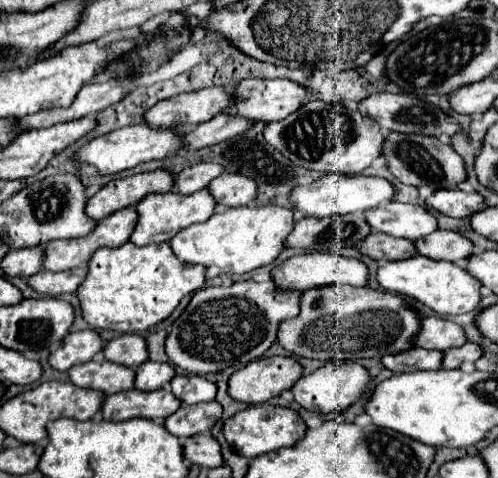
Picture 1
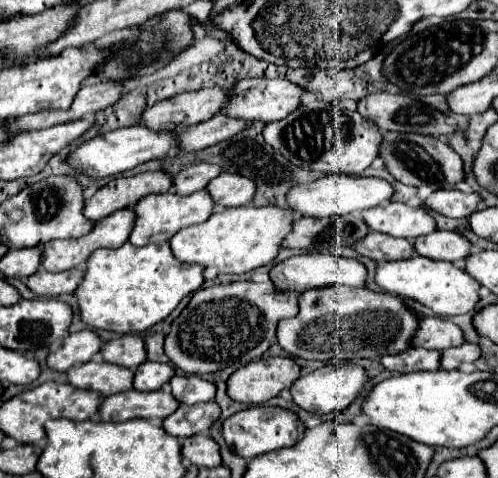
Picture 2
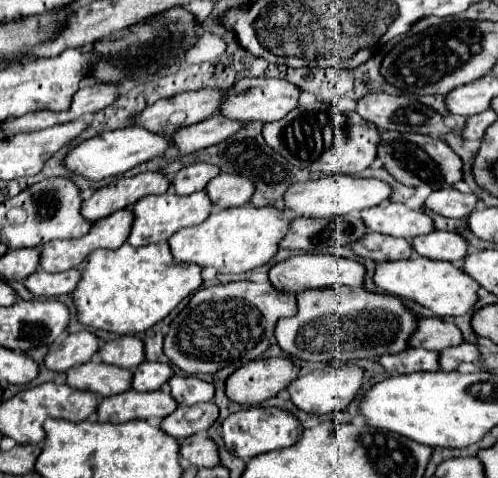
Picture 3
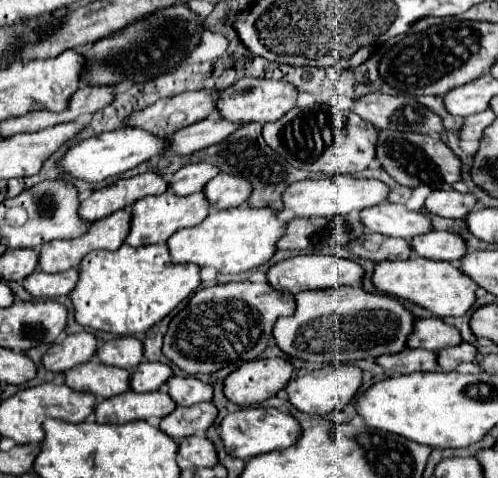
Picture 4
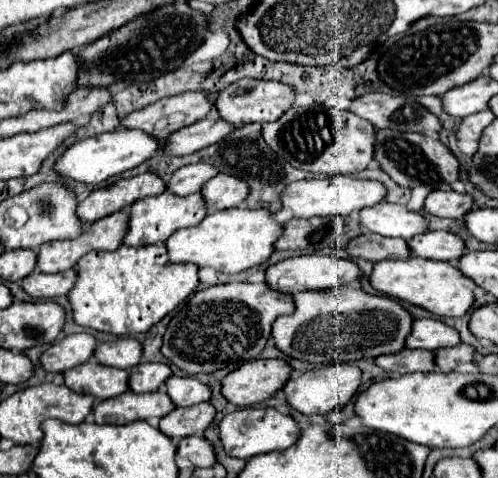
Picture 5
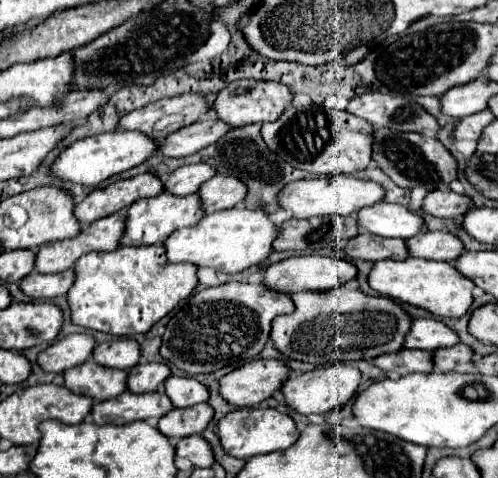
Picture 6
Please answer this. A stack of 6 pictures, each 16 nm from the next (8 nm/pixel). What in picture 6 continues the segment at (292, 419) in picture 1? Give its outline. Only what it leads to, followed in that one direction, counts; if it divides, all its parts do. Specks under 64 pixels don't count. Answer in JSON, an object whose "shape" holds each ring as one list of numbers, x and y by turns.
{"shape":[[240,408,234,412,228,412,218,422,218,438,224,448,234,458,248,460,256,454,270,454,276,450,286,450,298,440,298,430,294,420,288,414,282,414,274,408]]}

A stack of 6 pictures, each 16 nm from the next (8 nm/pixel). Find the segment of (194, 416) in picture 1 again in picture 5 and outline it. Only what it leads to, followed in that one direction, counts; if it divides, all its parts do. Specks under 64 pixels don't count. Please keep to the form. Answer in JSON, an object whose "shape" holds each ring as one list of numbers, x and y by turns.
{"shape":[[196,404,190,408,174,408,168,416,160,418,158,430,172,440,180,440,192,434,202,434,214,420,216,410,208,404]]}

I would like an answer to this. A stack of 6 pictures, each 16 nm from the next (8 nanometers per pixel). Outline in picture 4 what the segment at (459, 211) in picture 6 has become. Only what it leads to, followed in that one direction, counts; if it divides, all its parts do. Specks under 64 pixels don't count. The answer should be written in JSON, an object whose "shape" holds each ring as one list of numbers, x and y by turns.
{"shape":[[434,190,424,202,424,210,442,218,464,218,476,206,472,194,460,194,456,190]]}

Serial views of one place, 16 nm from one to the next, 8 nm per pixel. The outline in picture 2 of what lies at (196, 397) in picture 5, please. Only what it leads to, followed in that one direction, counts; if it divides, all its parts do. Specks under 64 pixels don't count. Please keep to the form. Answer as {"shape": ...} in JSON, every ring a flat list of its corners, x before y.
{"shape":[[174,376,170,380,170,392,176,396,180,404,198,404,198,402,210,402,214,400,216,388,214,384,198,378,198,376]]}

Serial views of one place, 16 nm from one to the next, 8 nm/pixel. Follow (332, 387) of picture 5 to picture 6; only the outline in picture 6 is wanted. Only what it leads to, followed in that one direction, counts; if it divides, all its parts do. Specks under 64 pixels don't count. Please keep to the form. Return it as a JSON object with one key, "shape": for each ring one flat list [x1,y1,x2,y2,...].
{"shape":[[336,364,336,366,316,368,316,370,312,370,312,372,304,372,304,374,290,376,290,378,282,384,280,392,284,394,284,402,286,402,292,410,296,410,296,412,300,412,300,414,304,414,304,416,314,414,314,412,316,412,316,414,328,414,328,412,332,412,334,408,346,404,346,402,354,396,358,384,360,384,360,372,358,372,356,368,352,368,352,366,348,366,348,364]]}

